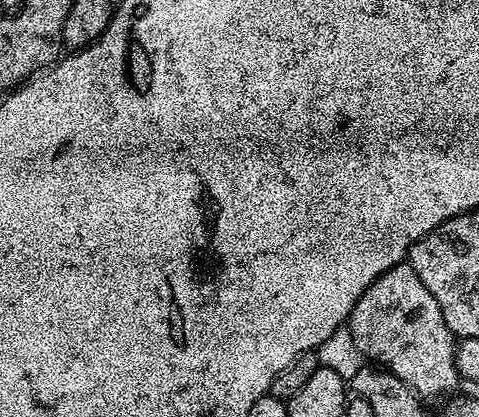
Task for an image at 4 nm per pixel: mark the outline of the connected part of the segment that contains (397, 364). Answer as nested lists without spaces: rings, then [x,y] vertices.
[[[402,264],[383,272],[359,296],[355,308],[349,314],[347,329],[359,344],[359,352],[365,355],[370,363],[391,371],[399,380],[403,380],[422,399],[437,398],[440,394],[449,394],[459,383],[455,356],[457,348],[455,336],[447,328],[443,320],[443,312],[439,312],[439,304],[435,304],[435,296],[423,288],[423,280],[415,276],[415,272],[407,264]]]

